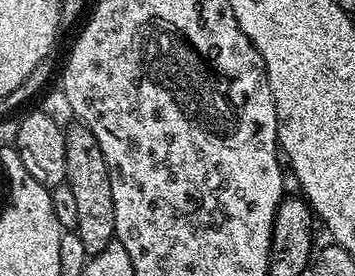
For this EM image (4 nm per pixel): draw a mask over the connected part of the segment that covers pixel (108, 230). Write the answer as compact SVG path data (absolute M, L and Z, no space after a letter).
M79 123L67 128L65 137L66 185L75 194L79 210L76 228L84 244L84 251L89 257L103 252L113 242L115 231L115 210L112 204L112 189L107 163L103 161L99 146L88 128Z

